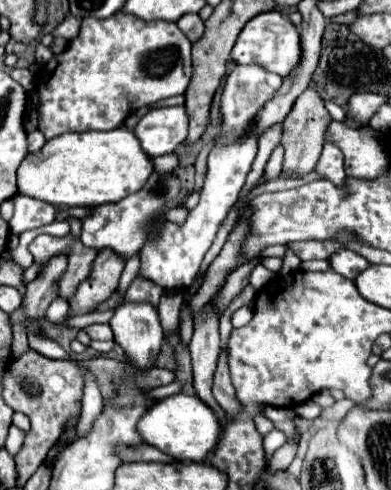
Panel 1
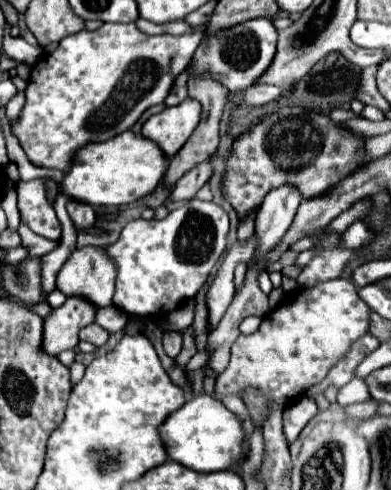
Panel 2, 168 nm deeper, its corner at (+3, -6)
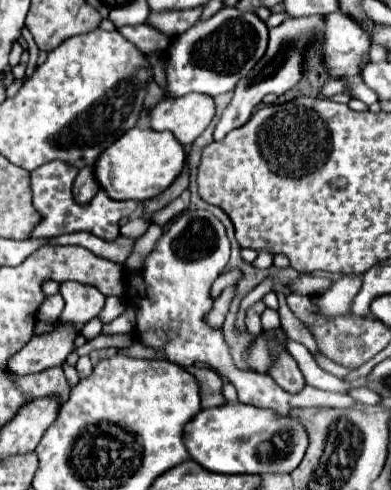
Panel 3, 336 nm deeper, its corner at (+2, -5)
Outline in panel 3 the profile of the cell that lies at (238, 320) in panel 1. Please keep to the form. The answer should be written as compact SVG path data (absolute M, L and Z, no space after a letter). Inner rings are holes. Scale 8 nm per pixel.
M259 300L259 302L255 302L251 308L247 308L247 312L245 312L245 326L247 326L247 330L251 332L251 334L261 334L261 314L263 314L263 310L265 310L267 306L265 306L265 302L263 300Z

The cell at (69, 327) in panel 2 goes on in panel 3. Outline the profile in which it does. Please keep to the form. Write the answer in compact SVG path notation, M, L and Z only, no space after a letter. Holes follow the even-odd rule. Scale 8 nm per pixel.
M57 324L53 334L33 336L21 352L9 358L9 372L13 374L39 374L53 366L63 366L65 358L75 350L73 340L77 328L71 324Z

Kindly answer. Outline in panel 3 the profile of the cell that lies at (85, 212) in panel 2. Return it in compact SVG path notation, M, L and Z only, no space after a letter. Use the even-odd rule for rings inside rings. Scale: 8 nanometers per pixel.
M85 166L85 170L79 170L79 176L73 186L73 196L79 204L85 204L97 194L99 188L101 186L97 186L97 180L93 178L93 166Z

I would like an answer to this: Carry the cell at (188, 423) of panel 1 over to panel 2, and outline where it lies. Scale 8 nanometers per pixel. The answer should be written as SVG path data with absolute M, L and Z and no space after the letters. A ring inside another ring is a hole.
M210 395L188 399L160 425L160 439L170 461L200 473L222 471L244 457L244 431L240 419Z

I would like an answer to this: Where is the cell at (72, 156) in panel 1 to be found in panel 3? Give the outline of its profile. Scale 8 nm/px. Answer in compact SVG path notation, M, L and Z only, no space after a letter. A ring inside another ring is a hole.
M133 128L109 146L95 164L95 178L101 188L115 200L145 202L167 190L187 164L187 150L171 132L155 132L151 128Z

